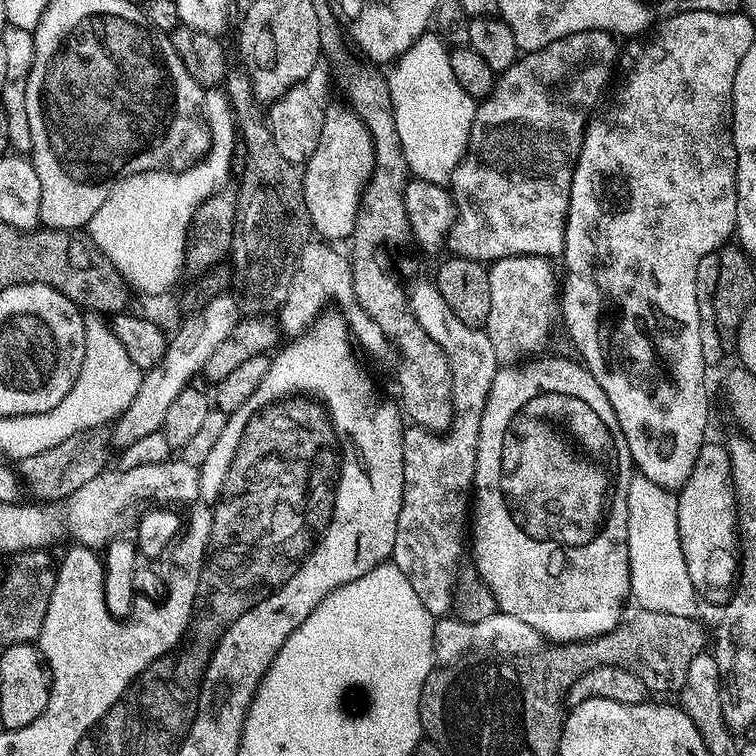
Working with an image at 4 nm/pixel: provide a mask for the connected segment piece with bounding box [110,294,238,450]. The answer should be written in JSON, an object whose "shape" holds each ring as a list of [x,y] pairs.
{"shape":[[[225,294],[214,298],[210,306],[191,313],[185,320],[188,321],[176,333],[171,333],[162,362],[141,375],[134,402],[130,402],[128,409],[115,421],[116,430],[114,428],[111,431],[110,440],[115,447],[117,444],[117,449],[123,450],[130,446],[130,442],[138,442],[138,438],[163,429],[166,410],[170,410],[174,398],[178,398],[178,394],[182,394],[182,390],[195,381],[192,380],[195,376],[199,377],[203,373],[206,358],[210,358],[210,354],[214,354],[218,345],[228,337],[230,330],[234,330],[238,322],[238,309],[233,297]]]}

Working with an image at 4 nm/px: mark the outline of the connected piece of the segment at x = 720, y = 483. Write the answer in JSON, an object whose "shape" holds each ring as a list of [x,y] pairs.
{"shape":[[[705,442],[698,450],[698,462],[690,478],[676,496],[678,534],[690,582],[701,597],[727,593],[738,575],[738,533],[736,531],[736,495],[727,447]]]}

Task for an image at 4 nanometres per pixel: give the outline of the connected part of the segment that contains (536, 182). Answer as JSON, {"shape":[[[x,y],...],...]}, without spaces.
{"shape":[[[579,32],[570,34],[558,42],[537,47],[535,50],[521,55],[512,63],[505,72],[499,73],[498,83],[495,91],[487,100],[477,103],[474,122],[470,126],[468,135],[468,149],[460,157],[458,166],[452,171],[450,181],[450,191],[452,202],[456,205],[456,217],[454,218],[450,230],[446,248],[453,256],[470,258],[481,262],[495,262],[504,260],[508,256],[543,256],[545,258],[563,257],[564,254],[564,231],[568,221],[568,207],[570,206],[570,186],[572,185],[572,171],[576,169],[576,159],[580,153],[580,147],[584,141],[584,130],[588,126],[588,121],[592,119],[601,103],[600,95],[604,92],[604,87],[608,84],[608,79],[612,76],[612,67],[618,64],[617,41],[610,32]]]}

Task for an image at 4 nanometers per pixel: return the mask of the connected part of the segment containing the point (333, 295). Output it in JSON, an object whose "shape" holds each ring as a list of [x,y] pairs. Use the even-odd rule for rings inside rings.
{"shape":[[[309,242],[302,250],[296,263],[294,278],[290,282],[290,294],[286,294],[286,302],[278,313],[278,328],[290,336],[304,336],[317,323],[316,315],[327,306],[331,300],[340,304],[352,304],[352,265],[349,257],[339,252],[339,247],[328,242]],[[320,243],[320,244],[316,244]]]}

